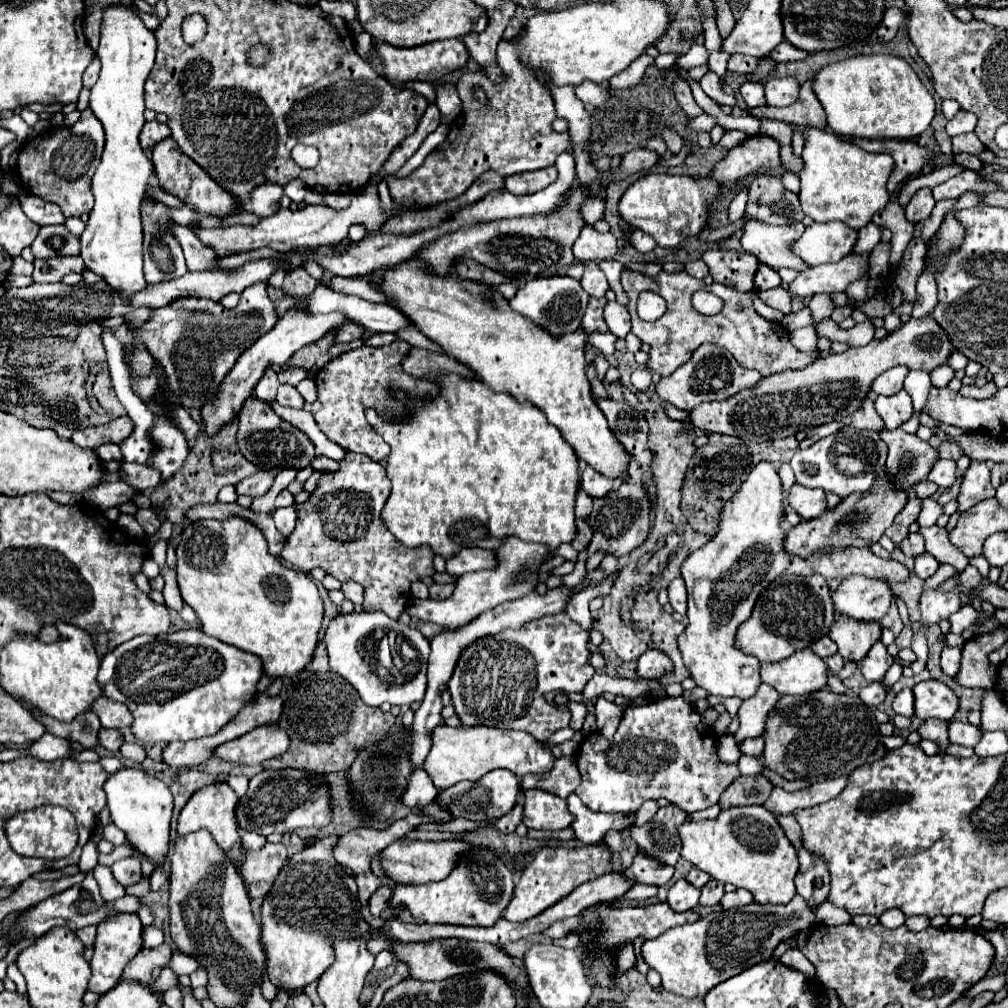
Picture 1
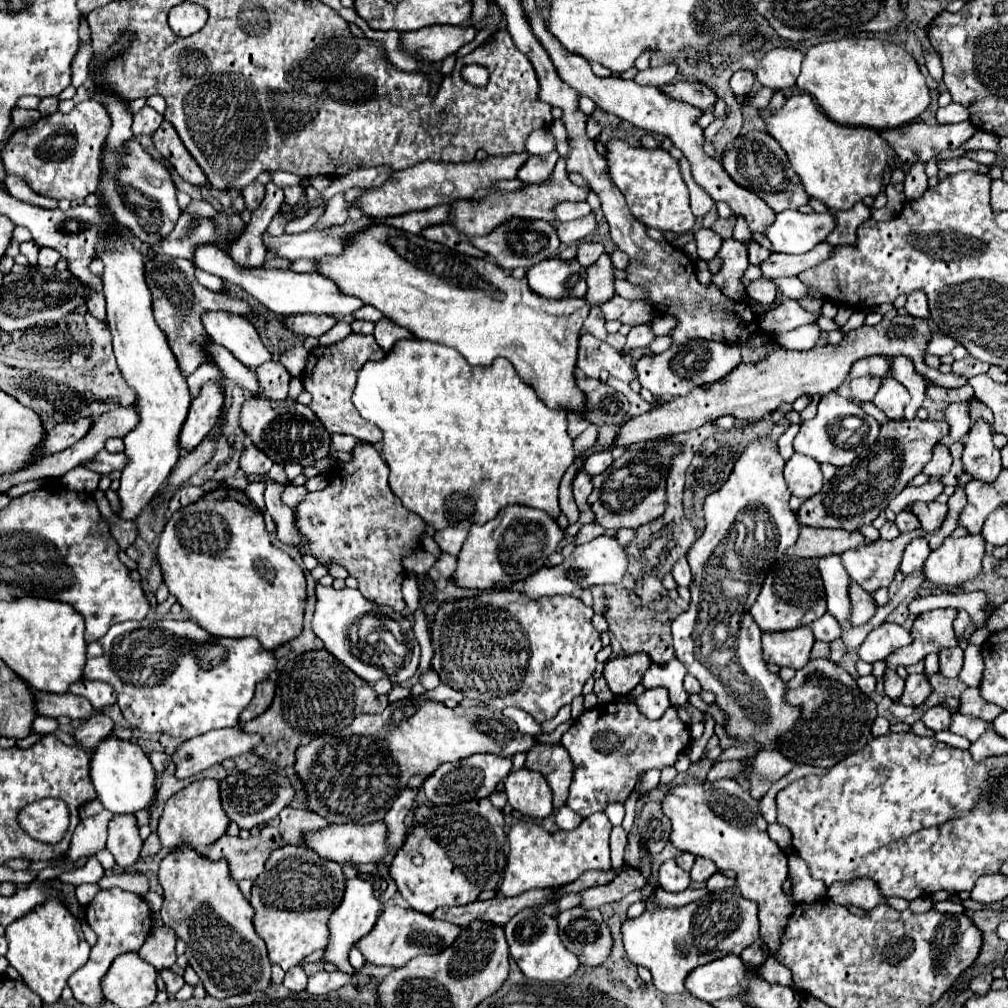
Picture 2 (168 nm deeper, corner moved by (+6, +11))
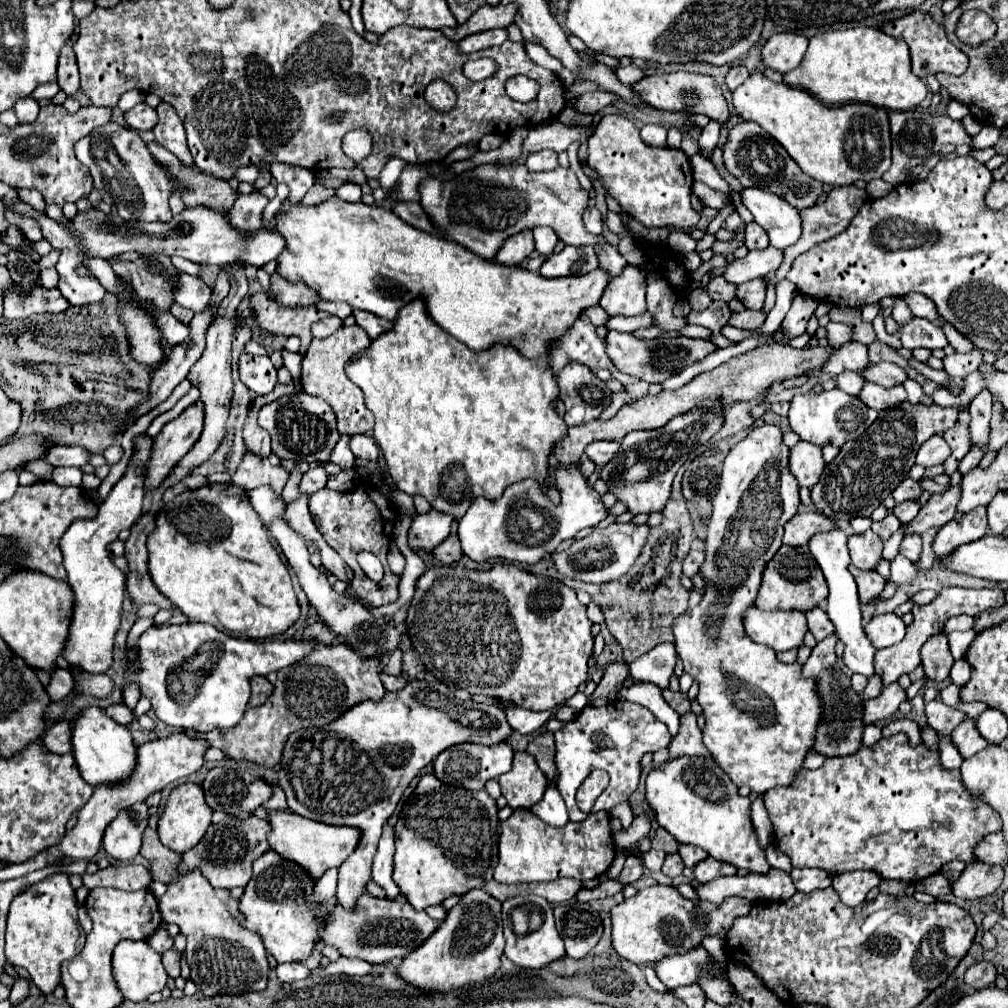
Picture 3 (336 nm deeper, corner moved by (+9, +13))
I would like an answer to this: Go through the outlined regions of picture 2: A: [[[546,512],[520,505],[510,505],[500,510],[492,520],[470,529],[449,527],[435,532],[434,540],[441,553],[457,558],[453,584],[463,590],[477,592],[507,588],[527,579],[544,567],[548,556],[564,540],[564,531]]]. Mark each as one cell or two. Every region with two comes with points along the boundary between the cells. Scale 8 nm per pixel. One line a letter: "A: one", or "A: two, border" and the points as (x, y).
A: two, border (468, 529), (464, 544), (456, 556)

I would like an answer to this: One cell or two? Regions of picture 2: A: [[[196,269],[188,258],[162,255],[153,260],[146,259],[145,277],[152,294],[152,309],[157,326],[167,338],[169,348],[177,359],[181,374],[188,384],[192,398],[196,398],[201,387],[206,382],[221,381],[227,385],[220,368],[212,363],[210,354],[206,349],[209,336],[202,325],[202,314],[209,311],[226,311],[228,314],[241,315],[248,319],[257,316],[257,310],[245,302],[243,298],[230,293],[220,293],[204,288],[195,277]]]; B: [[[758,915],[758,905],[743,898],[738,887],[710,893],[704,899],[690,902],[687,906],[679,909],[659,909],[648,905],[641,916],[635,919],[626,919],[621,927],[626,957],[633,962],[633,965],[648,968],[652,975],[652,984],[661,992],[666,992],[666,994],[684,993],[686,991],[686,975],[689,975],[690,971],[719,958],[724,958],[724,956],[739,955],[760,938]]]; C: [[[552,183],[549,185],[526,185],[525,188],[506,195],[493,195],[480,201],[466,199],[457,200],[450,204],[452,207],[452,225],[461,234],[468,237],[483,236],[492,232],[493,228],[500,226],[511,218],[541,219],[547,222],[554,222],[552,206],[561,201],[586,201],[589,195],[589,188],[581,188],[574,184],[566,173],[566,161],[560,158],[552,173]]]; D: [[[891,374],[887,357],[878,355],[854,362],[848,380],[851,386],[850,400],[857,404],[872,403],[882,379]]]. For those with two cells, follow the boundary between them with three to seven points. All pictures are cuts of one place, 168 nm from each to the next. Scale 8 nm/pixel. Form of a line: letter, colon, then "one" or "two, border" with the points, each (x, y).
A: two, border (211, 363), (204, 362), (186, 379)
B: one
C: one
D: two, border (882, 378), (865, 375), (853, 377), (849, 380)

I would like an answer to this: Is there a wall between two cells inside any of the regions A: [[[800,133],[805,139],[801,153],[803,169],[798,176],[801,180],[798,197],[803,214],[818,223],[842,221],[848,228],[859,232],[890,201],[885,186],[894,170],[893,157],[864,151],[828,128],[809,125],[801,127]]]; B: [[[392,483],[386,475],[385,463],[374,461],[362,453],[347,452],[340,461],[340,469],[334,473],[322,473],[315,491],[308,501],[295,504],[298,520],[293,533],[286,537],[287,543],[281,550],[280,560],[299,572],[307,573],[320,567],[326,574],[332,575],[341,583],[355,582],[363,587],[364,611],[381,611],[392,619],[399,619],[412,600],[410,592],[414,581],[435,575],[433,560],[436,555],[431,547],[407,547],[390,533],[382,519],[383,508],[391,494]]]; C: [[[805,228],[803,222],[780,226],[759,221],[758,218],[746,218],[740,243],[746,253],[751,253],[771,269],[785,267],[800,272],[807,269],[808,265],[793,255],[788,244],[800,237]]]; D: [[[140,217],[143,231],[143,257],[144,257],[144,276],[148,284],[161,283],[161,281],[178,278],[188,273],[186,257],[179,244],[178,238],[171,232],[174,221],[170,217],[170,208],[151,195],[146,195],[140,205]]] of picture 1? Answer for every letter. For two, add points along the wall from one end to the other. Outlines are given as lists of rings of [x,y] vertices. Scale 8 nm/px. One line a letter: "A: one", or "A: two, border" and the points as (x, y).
A: one
B: one
C: one
D: one

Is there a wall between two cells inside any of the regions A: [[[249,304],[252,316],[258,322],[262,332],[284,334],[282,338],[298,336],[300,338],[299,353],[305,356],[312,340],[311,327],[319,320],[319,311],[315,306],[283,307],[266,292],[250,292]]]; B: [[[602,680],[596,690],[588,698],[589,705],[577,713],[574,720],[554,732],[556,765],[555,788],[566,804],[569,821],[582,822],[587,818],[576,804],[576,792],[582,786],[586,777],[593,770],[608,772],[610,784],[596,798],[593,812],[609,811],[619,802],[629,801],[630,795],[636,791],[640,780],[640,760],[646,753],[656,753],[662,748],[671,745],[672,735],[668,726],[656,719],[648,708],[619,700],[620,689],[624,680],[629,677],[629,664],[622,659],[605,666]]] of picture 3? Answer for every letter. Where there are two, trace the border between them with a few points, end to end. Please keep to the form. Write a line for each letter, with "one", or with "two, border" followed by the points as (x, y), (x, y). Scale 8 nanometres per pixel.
A: one
B: two, border (618, 698), (599, 706), (589, 705)

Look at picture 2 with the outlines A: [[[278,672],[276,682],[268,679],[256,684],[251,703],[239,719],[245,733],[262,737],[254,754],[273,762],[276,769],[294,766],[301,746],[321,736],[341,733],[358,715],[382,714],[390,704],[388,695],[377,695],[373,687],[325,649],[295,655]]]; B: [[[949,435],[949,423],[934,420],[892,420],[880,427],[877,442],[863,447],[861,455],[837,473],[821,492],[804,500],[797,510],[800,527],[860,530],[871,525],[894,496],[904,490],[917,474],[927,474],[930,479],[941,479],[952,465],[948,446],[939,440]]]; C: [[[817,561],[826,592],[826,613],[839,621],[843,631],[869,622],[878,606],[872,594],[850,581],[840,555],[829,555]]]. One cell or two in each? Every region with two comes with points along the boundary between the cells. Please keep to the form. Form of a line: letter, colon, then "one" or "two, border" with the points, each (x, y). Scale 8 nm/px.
A: two, border (276, 682), (271, 702), (264, 712), (241, 724)
B: two, border (939, 441), (932, 448), (931, 456), (922, 467), (922, 472)
C: two, border (850, 581), (847, 586), (850, 605), (847, 622), (850, 626)

